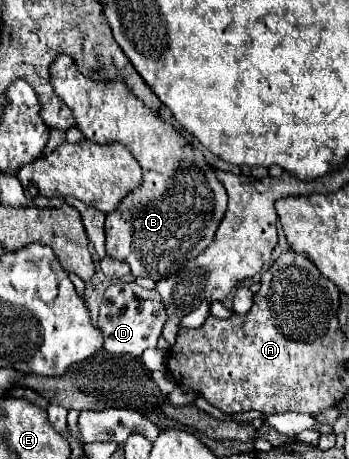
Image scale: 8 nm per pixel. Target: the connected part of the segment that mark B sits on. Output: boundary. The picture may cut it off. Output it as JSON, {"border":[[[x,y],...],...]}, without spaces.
{"border":[[[59,56],[57,62],[53,62],[51,82],[61,100],[71,108],[77,128],[87,140],[97,144],[123,144],[143,170],[141,188],[123,198],[113,214],[107,214],[107,256],[127,262],[135,278],[159,282],[177,274],[209,246],[213,240],[213,226],[221,222],[227,210],[227,194],[215,178],[213,168],[171,124],[151,110],[145,110],[141,100],[121,82],[97,84],[87,80],[69,56]]]}

